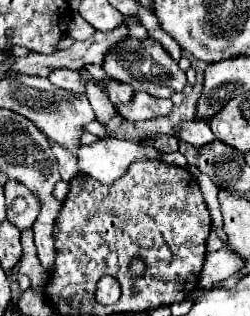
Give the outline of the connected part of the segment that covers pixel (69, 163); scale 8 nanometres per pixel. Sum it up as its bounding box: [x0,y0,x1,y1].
[49,139,79,183]

